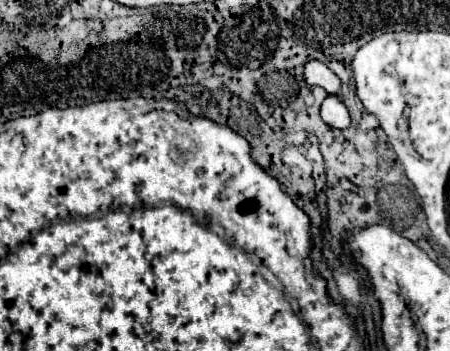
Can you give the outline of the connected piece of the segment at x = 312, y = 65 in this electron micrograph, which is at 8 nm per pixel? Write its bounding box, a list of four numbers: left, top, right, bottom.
[305,60,341,96]

